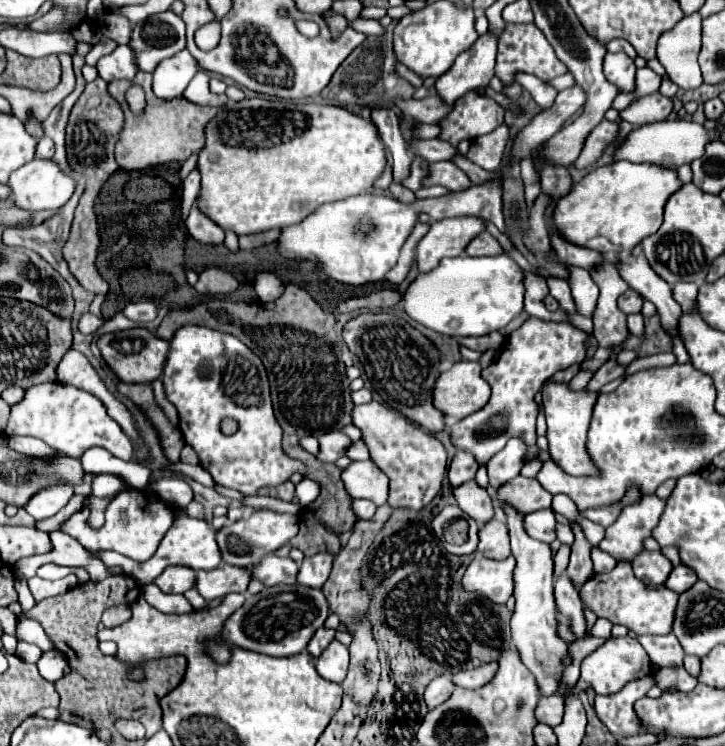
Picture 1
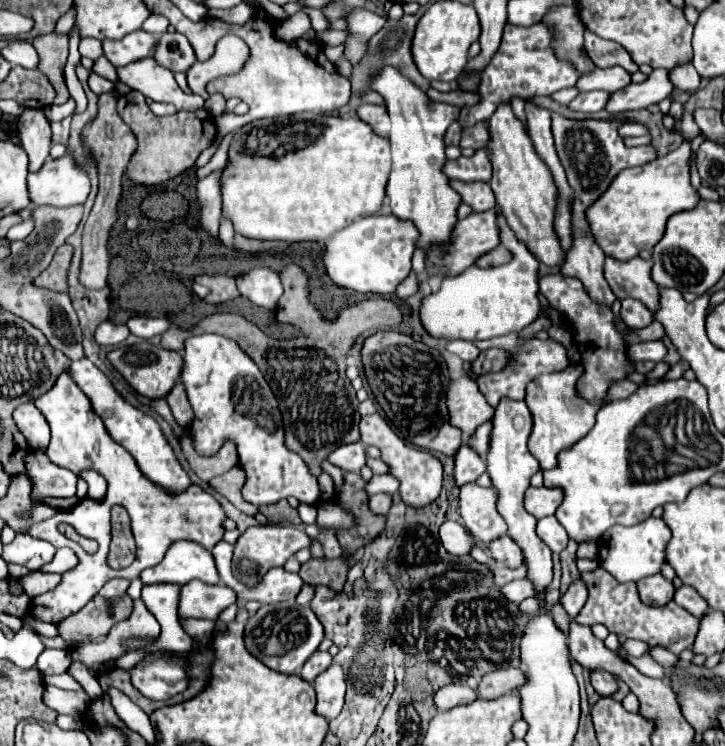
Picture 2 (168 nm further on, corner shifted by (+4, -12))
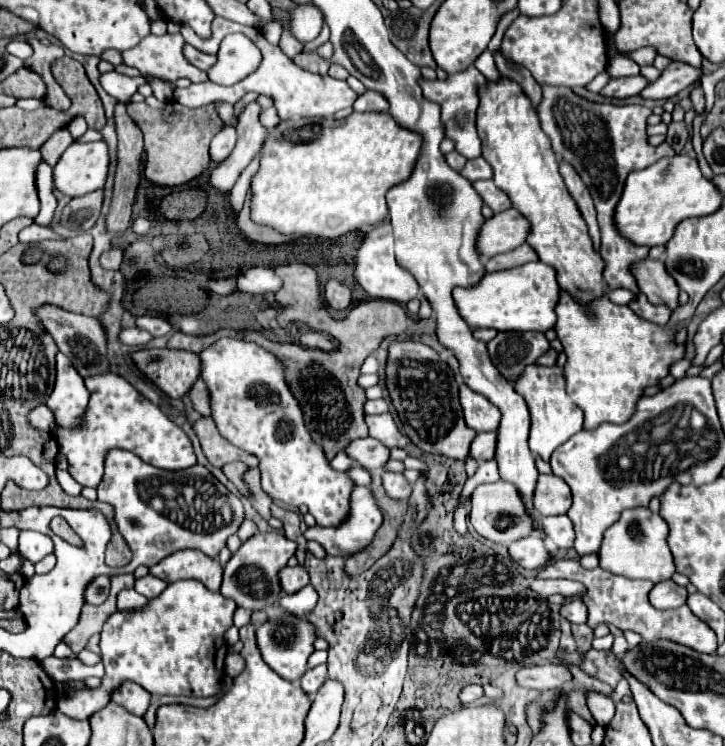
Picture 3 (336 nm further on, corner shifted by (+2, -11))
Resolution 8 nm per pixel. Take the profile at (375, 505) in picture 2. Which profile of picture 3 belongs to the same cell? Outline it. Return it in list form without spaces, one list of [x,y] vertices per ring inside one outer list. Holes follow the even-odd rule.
[[[385,471],[383,473],[383,487],[389,497],[393,499],[409,499],[411,495],[411,483],[405,479],[403,473]]]

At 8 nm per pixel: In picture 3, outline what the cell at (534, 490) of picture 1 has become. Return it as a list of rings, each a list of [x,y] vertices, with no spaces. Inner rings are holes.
[[[539,475],[533,493],[533,507],[541,515],[563,515],[571,507],[571,489],[557,475]]]

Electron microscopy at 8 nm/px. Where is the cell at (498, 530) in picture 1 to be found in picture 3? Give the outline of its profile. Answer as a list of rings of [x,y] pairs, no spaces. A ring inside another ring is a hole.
[[[531,535],[531,537],[525,537],[517,543],[511,543],[509,545],[509,555],[521,567],[533,569],[533,571],[539,571],[553,561],[553,555],[549,553],[545,541],[539,535]]]

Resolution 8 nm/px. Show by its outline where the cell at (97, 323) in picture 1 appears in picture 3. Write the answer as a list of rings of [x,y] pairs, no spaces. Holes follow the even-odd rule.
[[[133,327],[133,329],[123,329],[121,335],[119,335],[119,339],[121,339],[125,345],[145,345],[145,343],[149,343],[149,341],[153,339],[153,335],[149,335],[149,333],[143,331],[143,329]]]

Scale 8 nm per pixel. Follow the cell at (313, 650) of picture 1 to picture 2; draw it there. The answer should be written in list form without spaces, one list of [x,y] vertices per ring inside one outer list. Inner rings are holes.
[[[315,652],[315,656],[311,656],[311,660],[307,660],[307,664],[303,664],[301,668],[301,678],[313,682],[323,670],[327,670],[331,664],[331,654],[329,652]]]

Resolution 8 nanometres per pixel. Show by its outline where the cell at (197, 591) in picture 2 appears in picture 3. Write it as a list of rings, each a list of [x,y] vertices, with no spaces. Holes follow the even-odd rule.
[[[177,581],[173,585],[167,585],[167,589],[159,595],[159,597],[153,597],[149,599],[149,603],[143,607],[143,609],[129,609],[129,611],[115,611],[103,625],[103,631],[101,631],[101,657],[103,657],[103,665],[105,665],[105,675],[101,679],[101,685],[97,689],[71,689],[71,687],[65,687],[63,683],[59,683],[59,691],[61,691],[61,699],[59,699],[59,711],[73,717],[73,719],[89,719],[93,713],[101,711],[111,701],[111,693],[125,681],[133,681],[137,685],[141,685],[143,689],[147,689],[149,693],[153,695],[183,695],[183,697],[213,697],[217,693],[221,693],[221,683],[223,683],[223,673],[225,673],[225,655],[227,655],[227,641],[225,641],[225,631],[233,625],[233,613],[235,613],[237,605],[231,601],[231,599],[225,599],[221,593],[217,591],[209,591],[203,583],[197,583],[197,581]]]

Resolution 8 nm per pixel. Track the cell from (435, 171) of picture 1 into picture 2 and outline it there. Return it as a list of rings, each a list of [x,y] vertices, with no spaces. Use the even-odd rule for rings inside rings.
[[[451,180],[451,188],[461,196],[465,204],[473,208],[473,212],[485,212],[495,206],[495,196],[485,182],[463,182]]]

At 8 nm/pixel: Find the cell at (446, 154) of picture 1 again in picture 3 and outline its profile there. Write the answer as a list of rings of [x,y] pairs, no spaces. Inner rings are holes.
[[[477,157],[477,159],[467,161],[461,175],[465,175],[469,181],[479,181],[479,179],[491,179],[493,171],[491,171],[491,165],[483,157]]]

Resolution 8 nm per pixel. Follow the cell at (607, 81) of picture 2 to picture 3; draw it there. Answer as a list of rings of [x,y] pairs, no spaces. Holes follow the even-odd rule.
[[[615,55],[615,59],[609,61],[607,71],[609,71],[611,77],[625,77],[625,75],[639,75],[641,67],[631,57]]]

